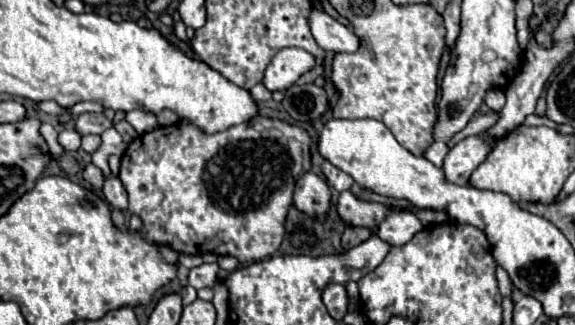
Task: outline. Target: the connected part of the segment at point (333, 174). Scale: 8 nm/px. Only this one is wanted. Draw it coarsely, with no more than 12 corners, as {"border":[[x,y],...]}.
{"border":[[330,162],[322,164],[328,184],[338,192],[354,184],[346,172]]}

